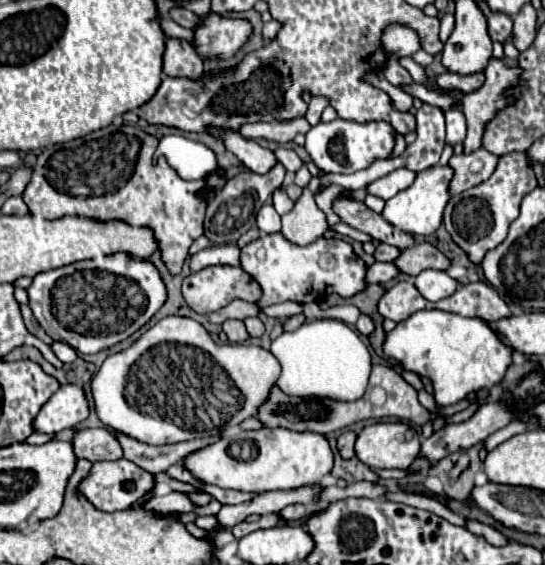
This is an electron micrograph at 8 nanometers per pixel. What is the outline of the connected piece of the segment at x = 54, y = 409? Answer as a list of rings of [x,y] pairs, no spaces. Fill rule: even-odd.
[[[66,384],[60,386],[40,408],[38,416],[32,422],[32,428],[40,434],[56,434],[64,428],[74,428],[88,416],[88,412],[90,408],[84,390],[76,384]]]

